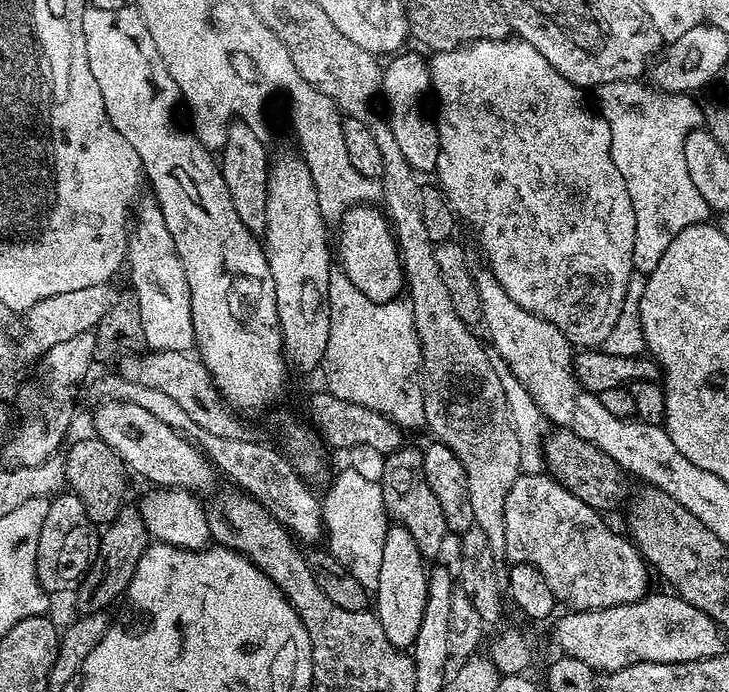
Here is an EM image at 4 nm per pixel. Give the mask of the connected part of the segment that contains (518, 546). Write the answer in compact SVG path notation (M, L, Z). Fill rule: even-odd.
M521 474L514 486L510 487L510 492L506 495L505 508L505 532L506 532L506 550L505 561L512 564L532 564L546 578L546 582L550 582L550 590L554 590L557 601L561 605L567 606L572 610L583 610L585 608L609 608L610 606L618 606L619 604L633 604L636 600L641 600L643 596L649 595L648 588L648 572L649 565L643 556L637 550L635 544L627 535L615 532L614 529L608 528L608 524L601 513L595 512L590 506L586 506L586 502L582 502L582 498L578 498L574 494L570 494L570 490L566 490L559 484L557 480L552 479L548 474Z

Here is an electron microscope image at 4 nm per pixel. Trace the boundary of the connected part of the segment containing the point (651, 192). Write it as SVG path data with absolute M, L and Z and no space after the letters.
M614 78L608 84L600 84L594 89L595 107L598 115L610 126L610 154L618 174L626 182L626 190L630 194L630 202L634 206L634 258L633 269L637 273L647 274L658 266L662 256L666 254L666 246L674 242L674 238L686 226L703 224L709 219L708 204L694 190L694 182L690 182L690 170L686 170L686 154L682 154L682 146L686 142L686 134L693 128L701 127L704 114L701 105L695 104L688 94L662 92L655 87L647 88L636 78Z

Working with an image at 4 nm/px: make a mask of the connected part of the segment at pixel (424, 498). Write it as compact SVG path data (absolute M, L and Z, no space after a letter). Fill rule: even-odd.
M401 446L395 452L389 452L384 458L384 469L379 485L384 499L385 510L395 523L410 530L410 538L418 542L418 550L425 558L436 556L444 548L444 536L449 535L446 518L442 518L442 506L434 498L434 490L426 482L422 472L423 451L419 447Z

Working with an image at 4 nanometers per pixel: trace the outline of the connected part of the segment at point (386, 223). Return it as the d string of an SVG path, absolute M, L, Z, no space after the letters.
M357 206L348 211L340 221L340 258L338 254L338 266L341 271L346 274L346 278L350 278L350 282L362 294L366 294L366 298L371 300L386 301L397 299L405 291L404 268L401 264L401 251L397 244L396 233L389 217L376 206Z

